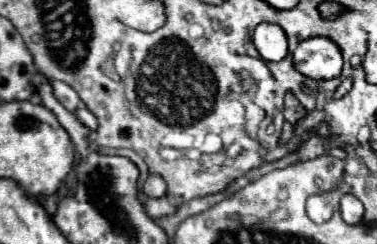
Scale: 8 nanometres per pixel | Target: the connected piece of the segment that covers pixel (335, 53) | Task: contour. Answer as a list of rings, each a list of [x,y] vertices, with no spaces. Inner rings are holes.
[[[309,38],[299,42],[293,52],[293,66],[307,78],[327,80],[337,78],[343,68],[341,50],[327,38]]]

